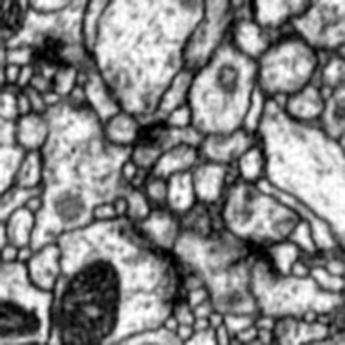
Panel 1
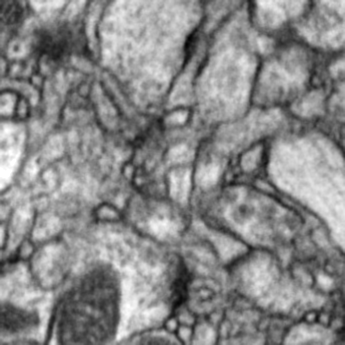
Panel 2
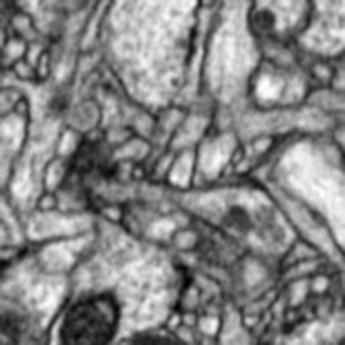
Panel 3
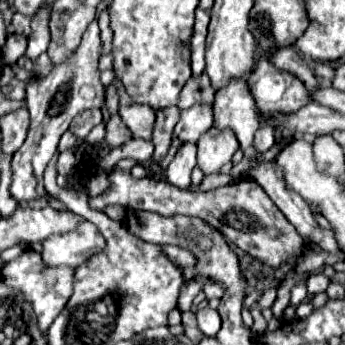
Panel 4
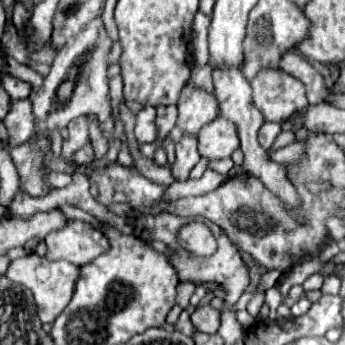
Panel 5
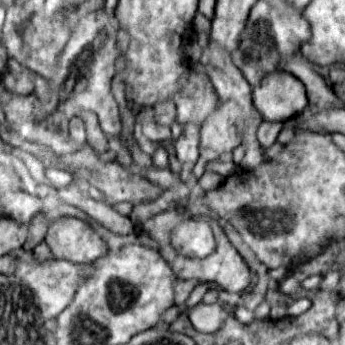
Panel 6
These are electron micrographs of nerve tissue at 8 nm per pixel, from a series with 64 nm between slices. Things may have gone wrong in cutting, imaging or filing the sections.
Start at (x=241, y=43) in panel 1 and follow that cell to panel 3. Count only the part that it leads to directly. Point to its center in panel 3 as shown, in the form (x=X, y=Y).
(x=278, y=53)

